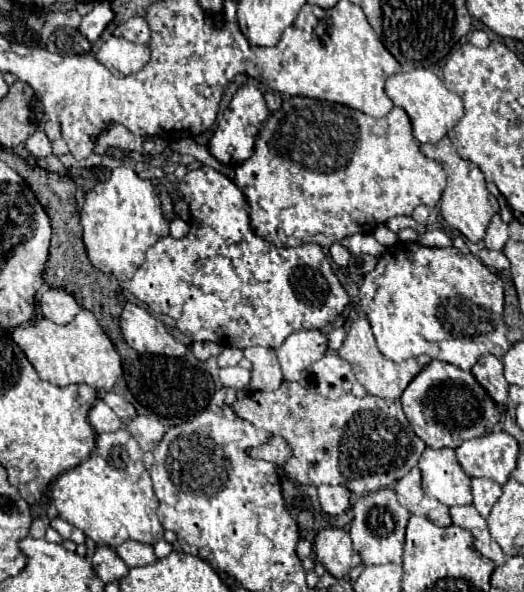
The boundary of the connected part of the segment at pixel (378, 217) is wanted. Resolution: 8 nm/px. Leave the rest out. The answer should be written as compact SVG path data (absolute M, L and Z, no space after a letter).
M287 97L281 107L261 123L253 155L235 167L235 185L249 203L253 231L277 247L317 243L325 251L355 233L371 233L395 215L411 215L415 207L435 207L445 189L447 173L419 151L411 121L401 107L375 119L351 107L311 97Z

